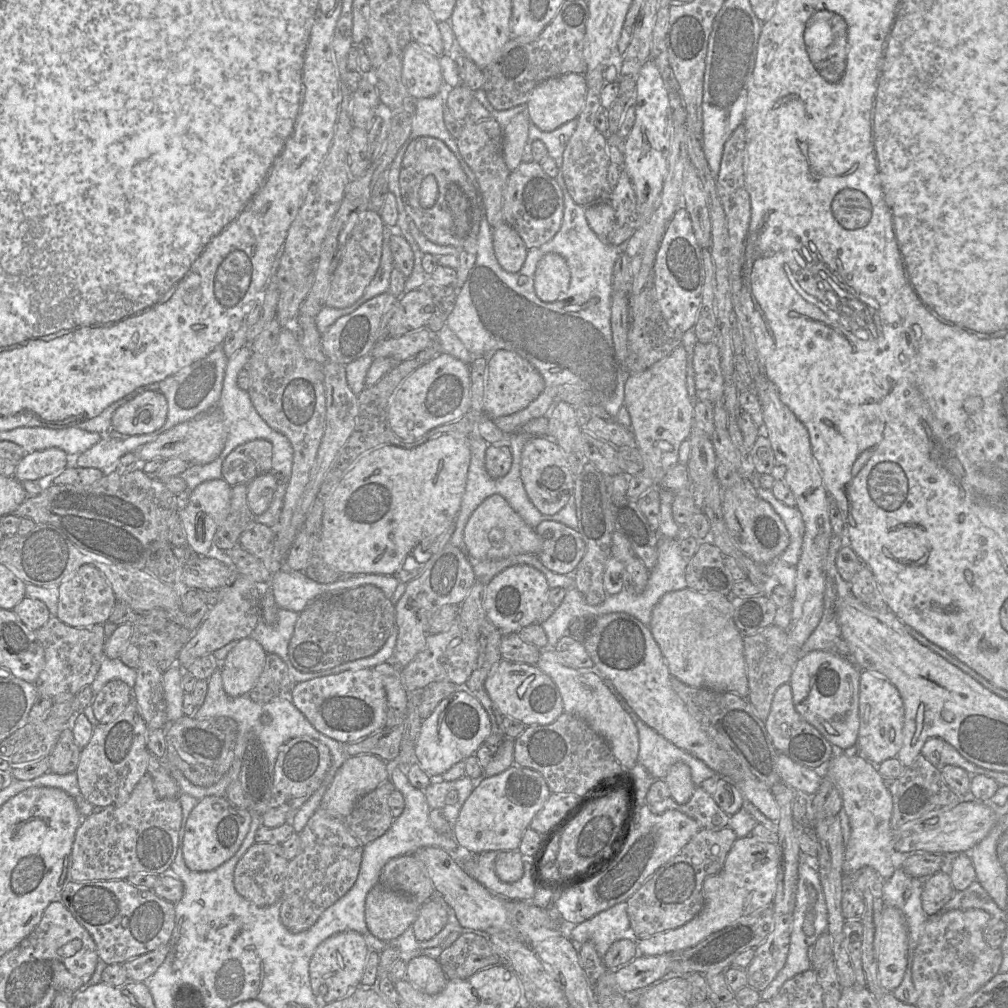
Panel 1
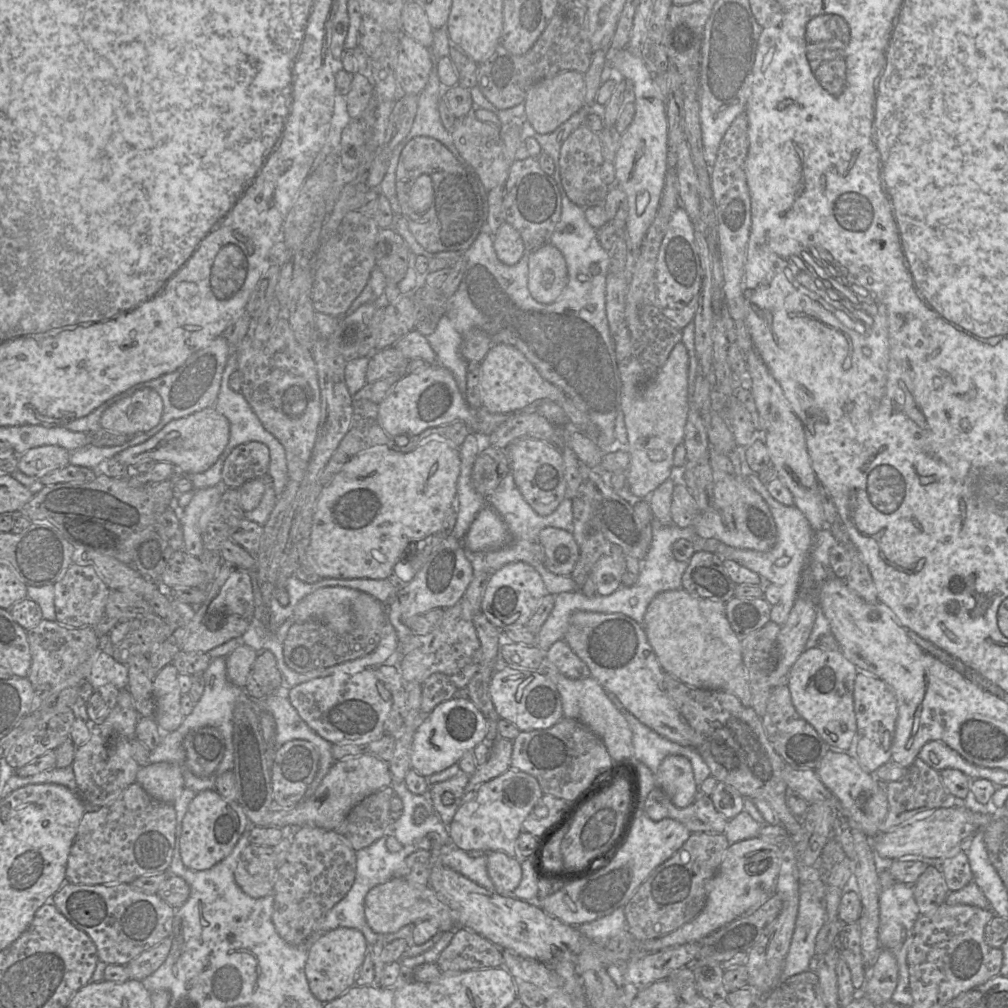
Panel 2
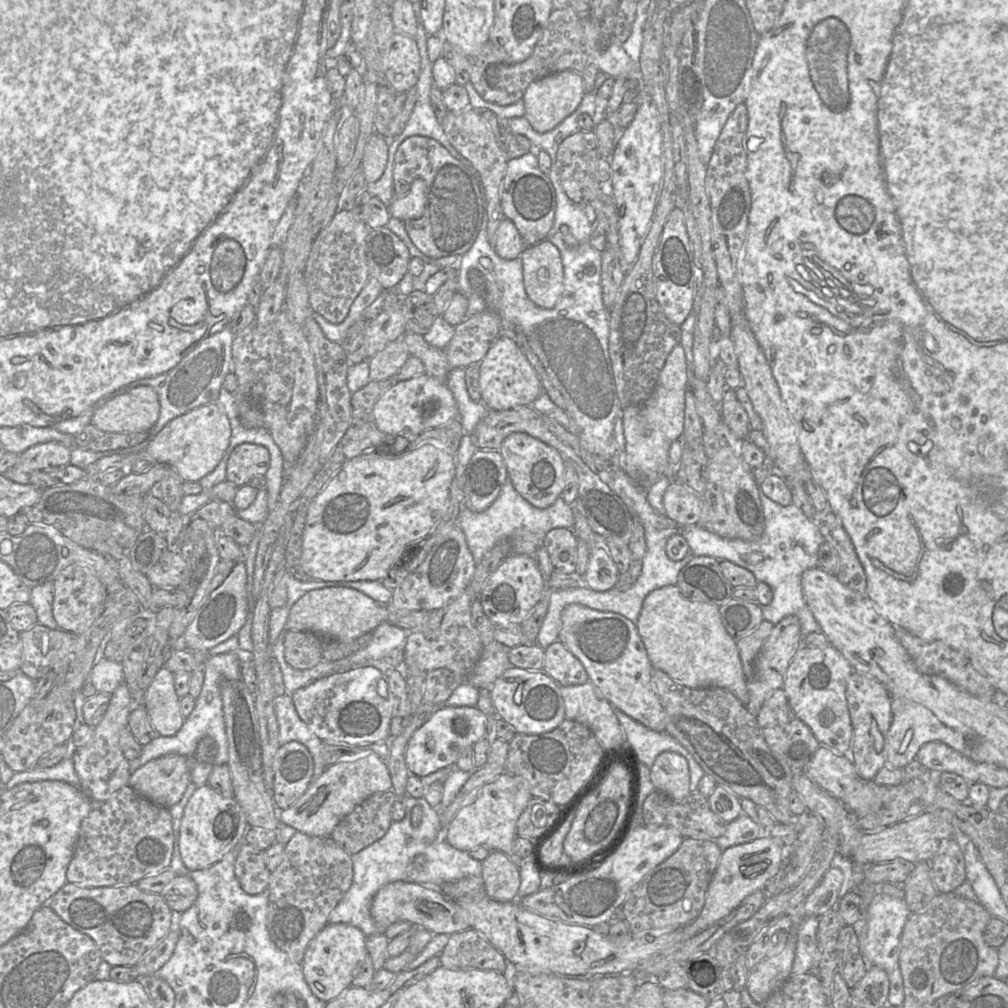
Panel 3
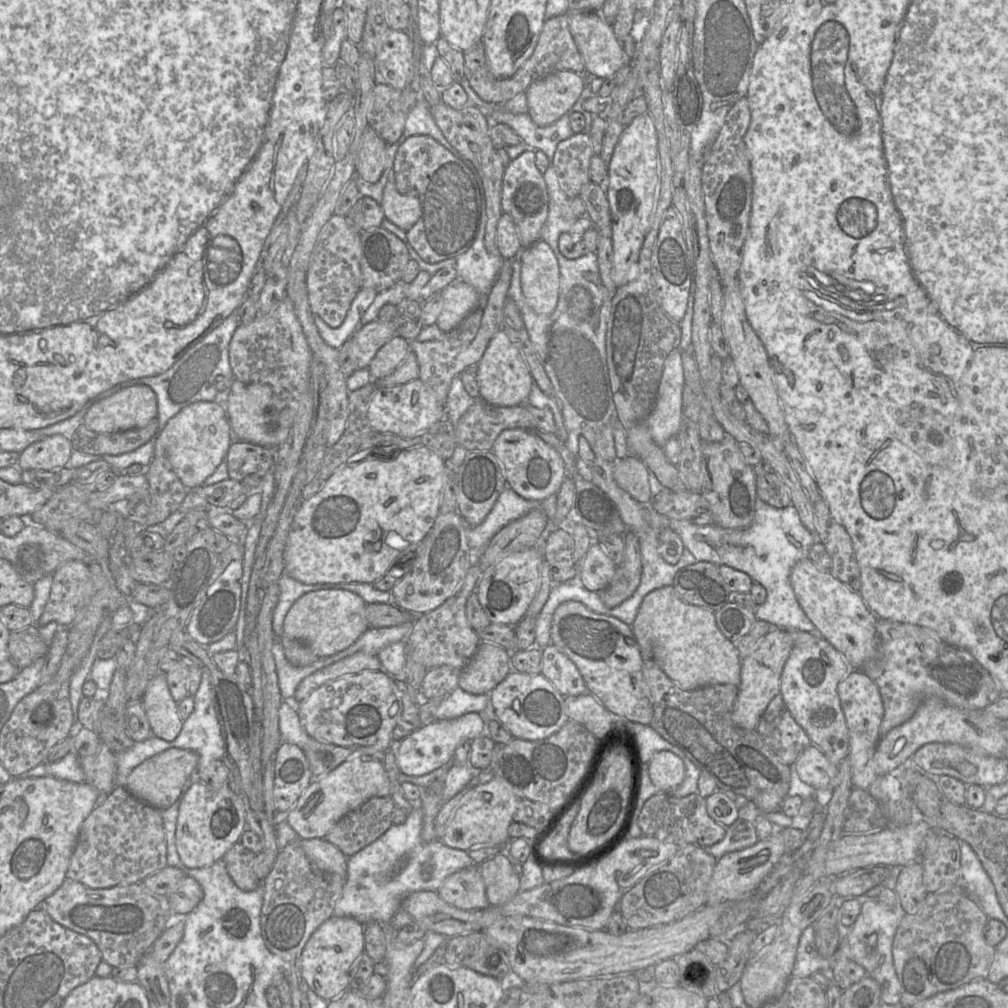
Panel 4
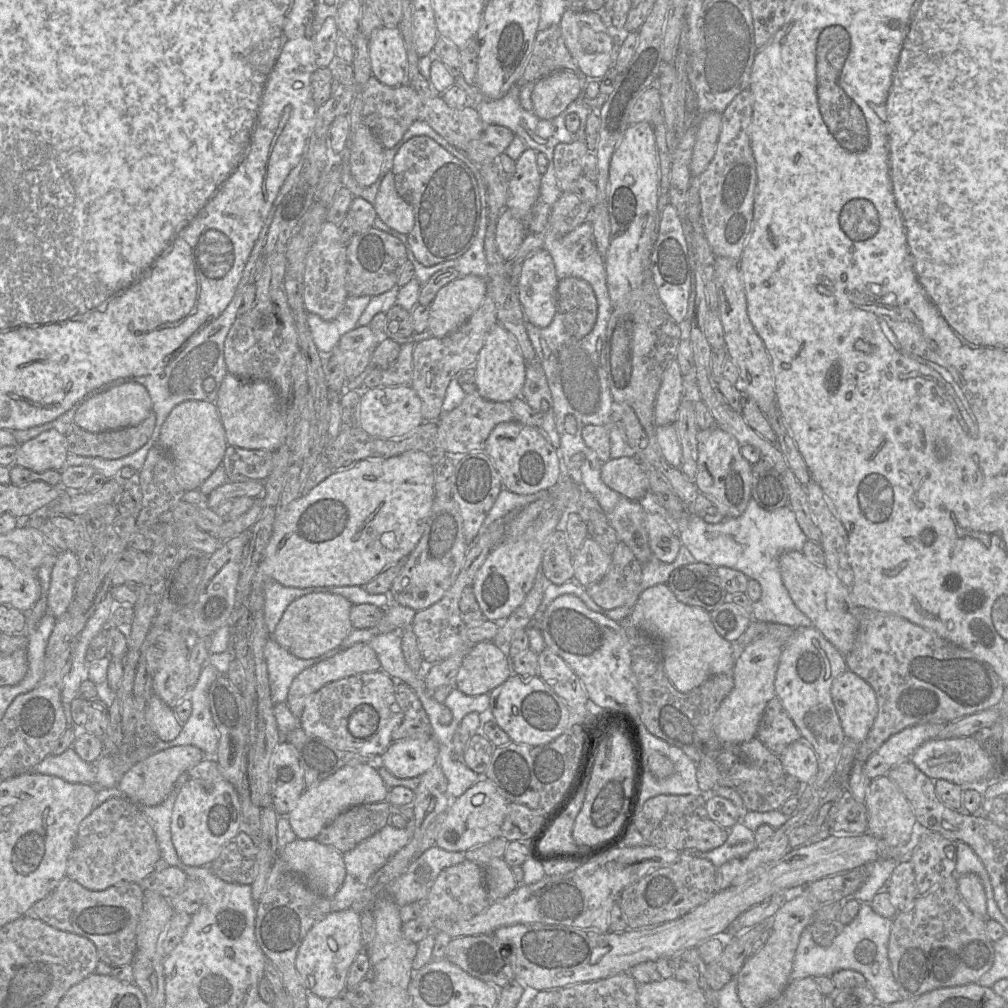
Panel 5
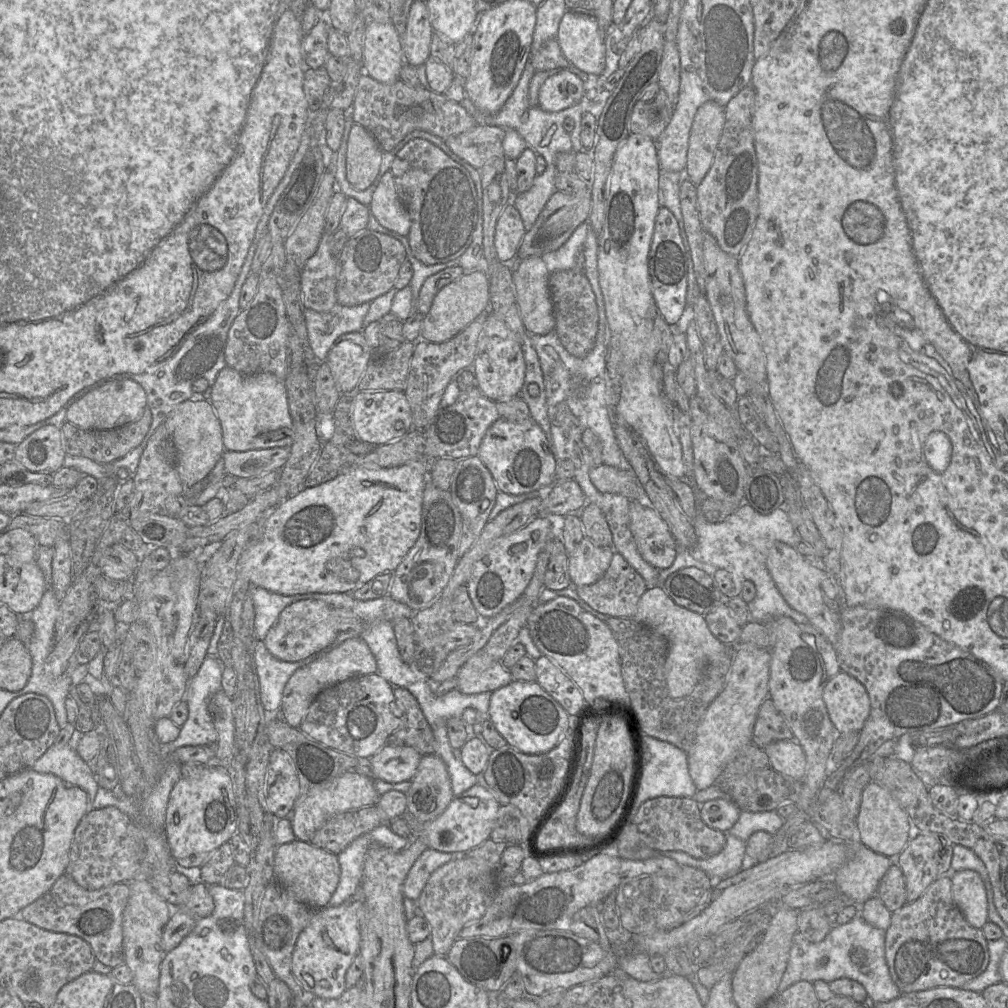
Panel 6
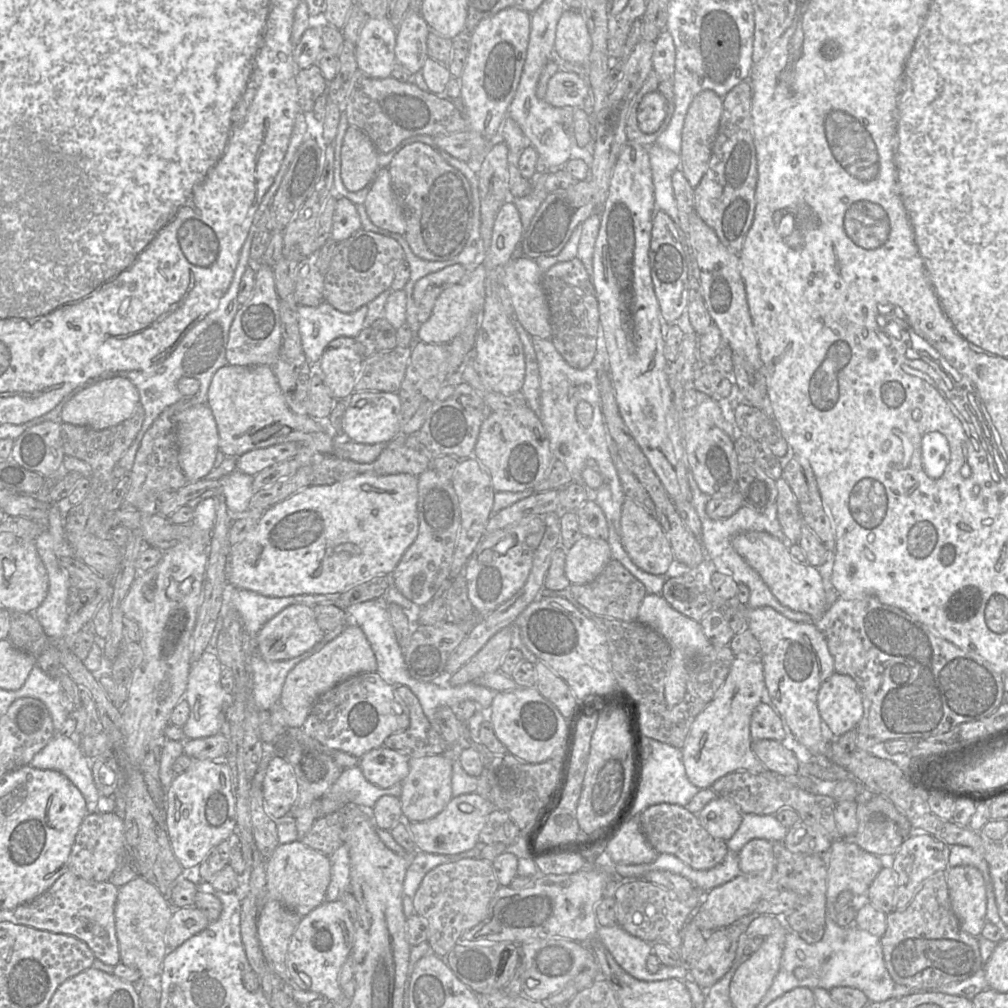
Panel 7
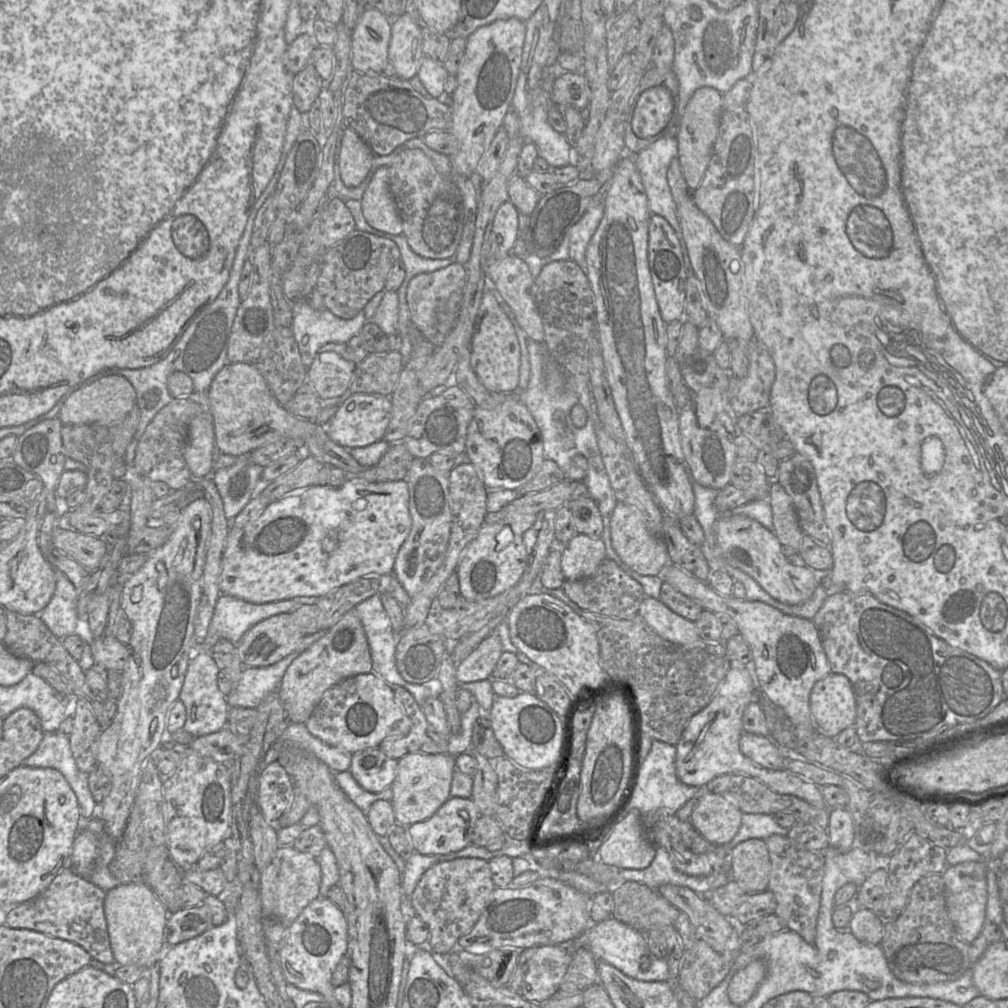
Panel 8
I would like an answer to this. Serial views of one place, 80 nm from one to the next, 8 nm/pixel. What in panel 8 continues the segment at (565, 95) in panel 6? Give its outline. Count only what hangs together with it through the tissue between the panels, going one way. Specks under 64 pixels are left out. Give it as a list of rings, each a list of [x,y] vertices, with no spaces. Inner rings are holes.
[[[567,72],[553,82],[551,101],[557,106],[573,106],[582,110],[589,106],[590,87],[583,73]]]

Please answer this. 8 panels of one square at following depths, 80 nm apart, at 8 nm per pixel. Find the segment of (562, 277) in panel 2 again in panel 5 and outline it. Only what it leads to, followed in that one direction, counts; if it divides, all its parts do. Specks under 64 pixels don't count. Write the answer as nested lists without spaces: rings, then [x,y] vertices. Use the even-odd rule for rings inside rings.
[[[544,248],[522,262],[516,288],[525,323],[527,320],[540,328],[551,323],[557,312],[558,282],[553,259]]]

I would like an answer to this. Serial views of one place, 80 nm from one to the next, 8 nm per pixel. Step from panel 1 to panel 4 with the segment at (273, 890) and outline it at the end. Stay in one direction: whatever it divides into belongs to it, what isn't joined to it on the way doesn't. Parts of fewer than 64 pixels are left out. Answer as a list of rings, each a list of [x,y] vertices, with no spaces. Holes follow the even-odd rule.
[[[237,842],[222,857],[229,876],[235,885],[243,891],[255,890],[260,884],[252,870],[252,861],[255,855],[240,842]]]

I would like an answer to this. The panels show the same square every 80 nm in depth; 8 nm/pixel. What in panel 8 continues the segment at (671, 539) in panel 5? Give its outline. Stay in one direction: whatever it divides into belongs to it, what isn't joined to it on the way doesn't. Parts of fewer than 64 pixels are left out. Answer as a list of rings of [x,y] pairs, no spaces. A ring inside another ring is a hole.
[[[624,502],[617,503],[610,520],[610,533],[613,548],[620,559],[640,575],[657,576],[665,565],[669,565],[670,557],[666,543],[661,537],[650,533],[643,513],[636,506]]]

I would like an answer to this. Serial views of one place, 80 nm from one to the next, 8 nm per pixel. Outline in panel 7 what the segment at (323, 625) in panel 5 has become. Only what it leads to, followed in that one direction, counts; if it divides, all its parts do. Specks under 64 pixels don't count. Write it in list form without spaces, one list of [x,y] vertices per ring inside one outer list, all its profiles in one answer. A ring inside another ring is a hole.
[[[295,604],[280,611],[270,619],[256,637],[257,652],[267,661],[289,660],[310,650],[324,636],[312,607]]]

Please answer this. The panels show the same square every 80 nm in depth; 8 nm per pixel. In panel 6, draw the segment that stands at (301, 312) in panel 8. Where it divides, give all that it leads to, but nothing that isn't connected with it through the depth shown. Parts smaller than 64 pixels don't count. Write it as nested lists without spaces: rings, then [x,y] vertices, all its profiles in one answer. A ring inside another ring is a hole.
[[[370,303],[356,306],[336,304],[327,312],[305,308],[309,345],[319,361],[325,361],[335,340],[343,334],[362,331]]]

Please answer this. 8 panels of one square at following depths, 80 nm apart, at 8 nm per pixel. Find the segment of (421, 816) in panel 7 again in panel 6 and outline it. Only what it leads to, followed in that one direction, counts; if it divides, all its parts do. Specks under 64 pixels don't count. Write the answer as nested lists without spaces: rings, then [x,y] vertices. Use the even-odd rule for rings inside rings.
[[[435,754],[422,756],[410,781],[407,811],[422,824],[441,815],[454,798],[447,766]]]

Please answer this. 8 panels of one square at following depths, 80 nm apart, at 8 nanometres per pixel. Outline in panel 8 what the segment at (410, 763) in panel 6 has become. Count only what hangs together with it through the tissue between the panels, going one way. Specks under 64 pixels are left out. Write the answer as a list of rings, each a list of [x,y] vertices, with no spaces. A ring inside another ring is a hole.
[[[378,747],[352,754],[350,773],[366,791],[381,792],[391,787],[398,760],[387,757]]]

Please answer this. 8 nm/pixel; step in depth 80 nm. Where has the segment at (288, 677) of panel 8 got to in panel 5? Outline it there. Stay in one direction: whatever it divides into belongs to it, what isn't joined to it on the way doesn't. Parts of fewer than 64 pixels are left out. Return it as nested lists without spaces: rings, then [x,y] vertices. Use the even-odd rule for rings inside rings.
[[[356,643],[353,646],[321,661],[298,674],[291,683],[286,704],[292,714],[300,719],[306,700],[323,686],[360,673],[375,672],[381,669],[381,664],[375,651],[368,643]]]

